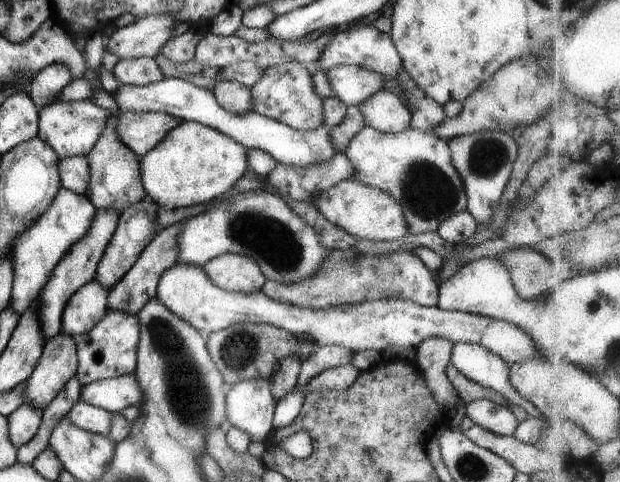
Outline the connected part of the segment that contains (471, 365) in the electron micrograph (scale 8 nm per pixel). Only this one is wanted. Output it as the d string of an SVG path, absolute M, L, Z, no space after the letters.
M454 343L450 363L469 380L501 394L517 412L528 413L533 418L543 417L536 406L513 390L509 366L494 352L475 343Z

